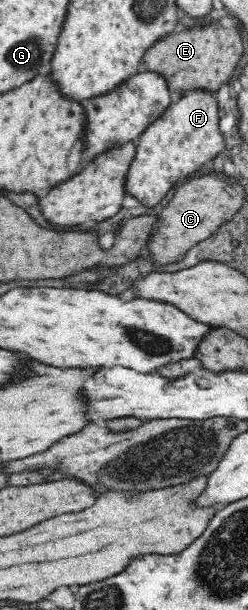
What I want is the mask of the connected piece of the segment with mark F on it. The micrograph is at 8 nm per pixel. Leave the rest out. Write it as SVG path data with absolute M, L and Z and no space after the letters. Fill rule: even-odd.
M195 87L184 91L180 100L170 103L136 140L135 157L125 183L126 191L142 205L156 206L178 178L193 174L225 148L225 134L219 125L222 111L214 96L214 91L207 88Z

